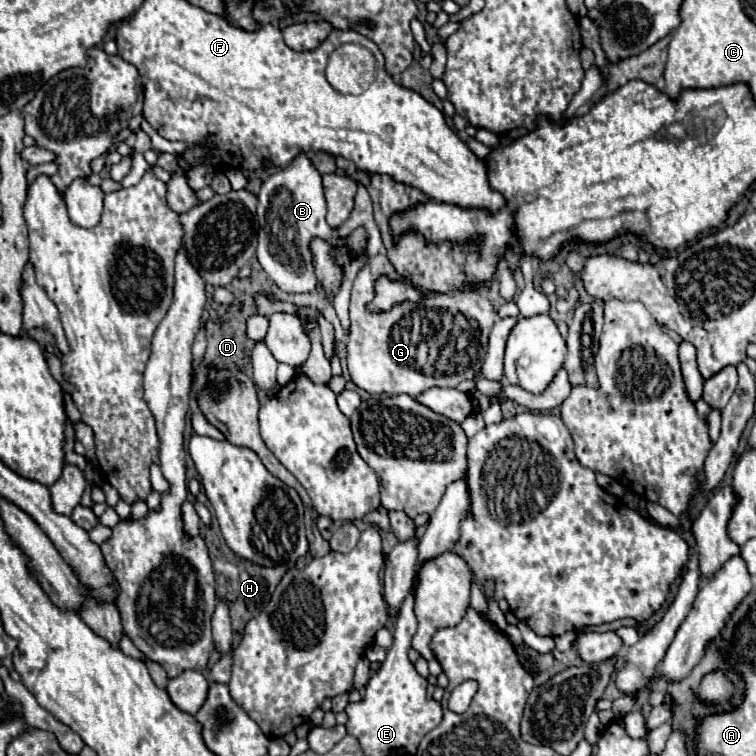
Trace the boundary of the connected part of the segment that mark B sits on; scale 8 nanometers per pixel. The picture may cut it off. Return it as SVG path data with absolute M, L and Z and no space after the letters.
M300 153L288 167L276 171L262 183L258 193L258 261L280 289L288 293L318 291L308 243L314 237L326 241L332 239L332 227L324 217L326 199L322 191L322 177L306 153Z

